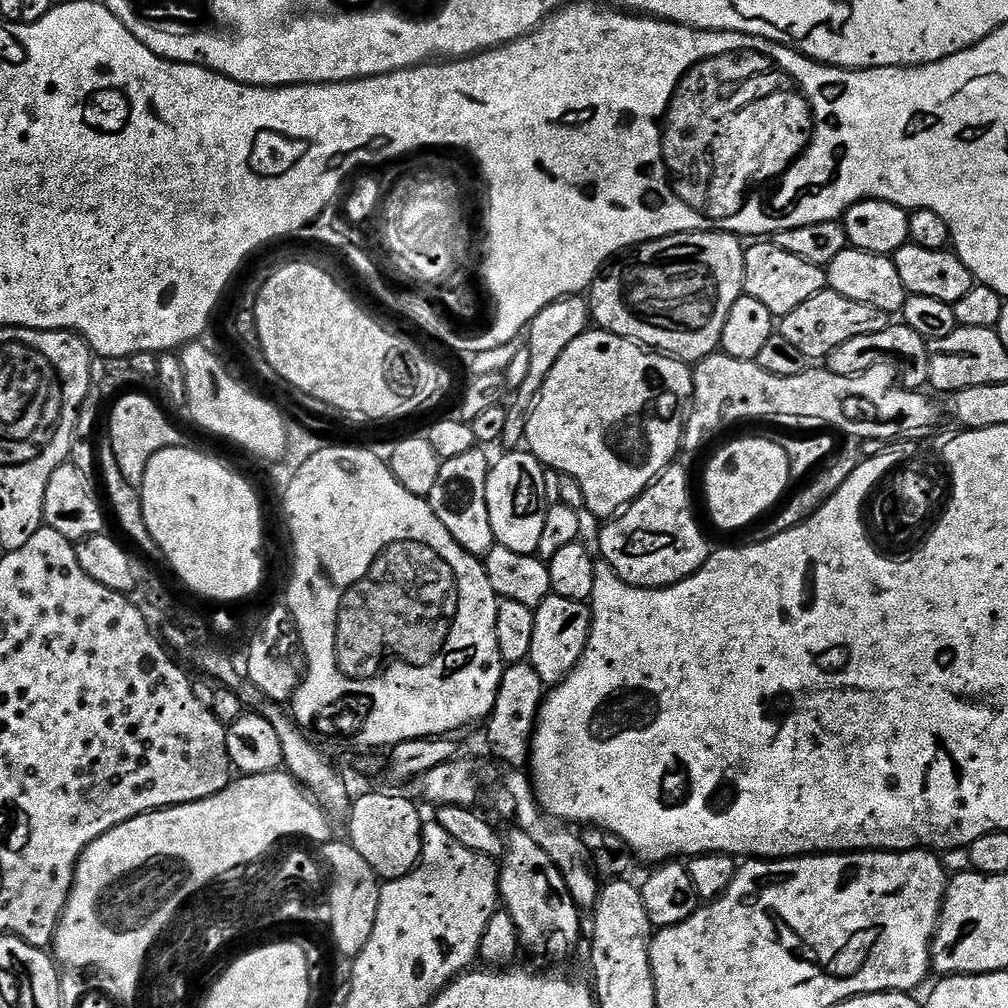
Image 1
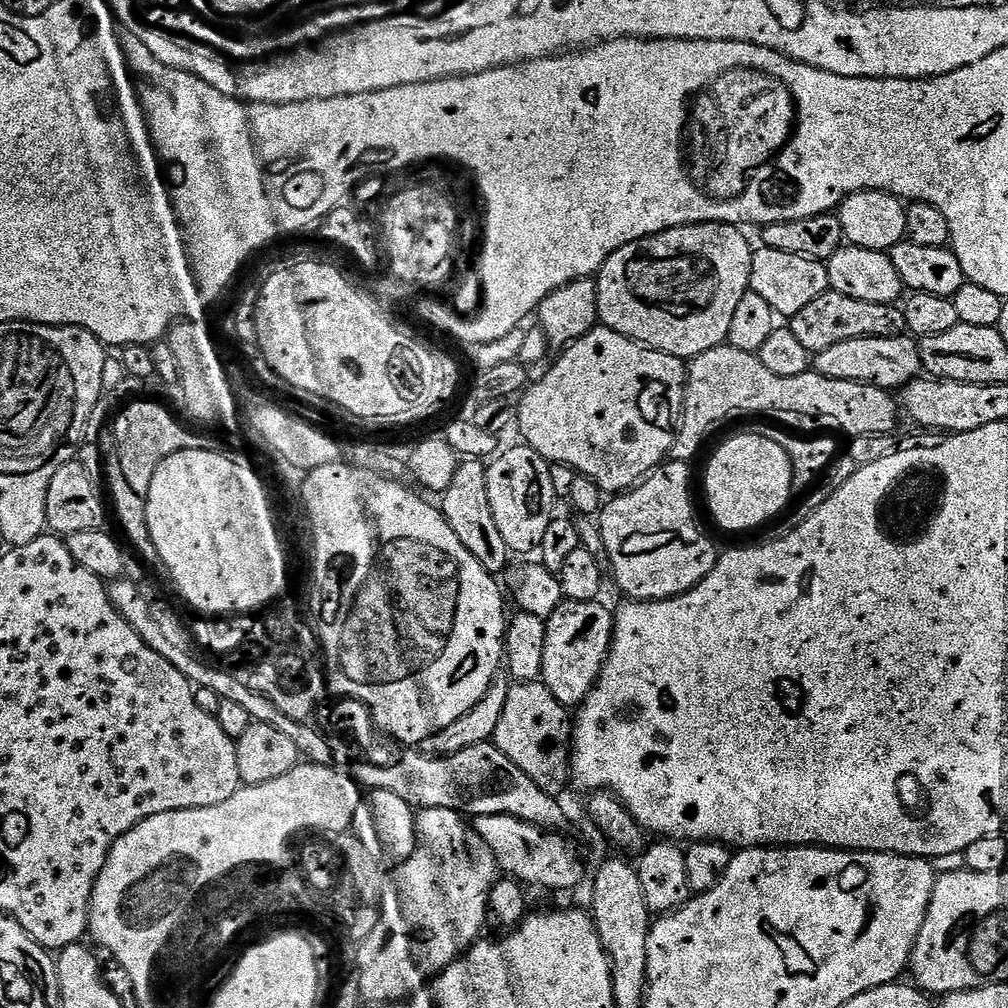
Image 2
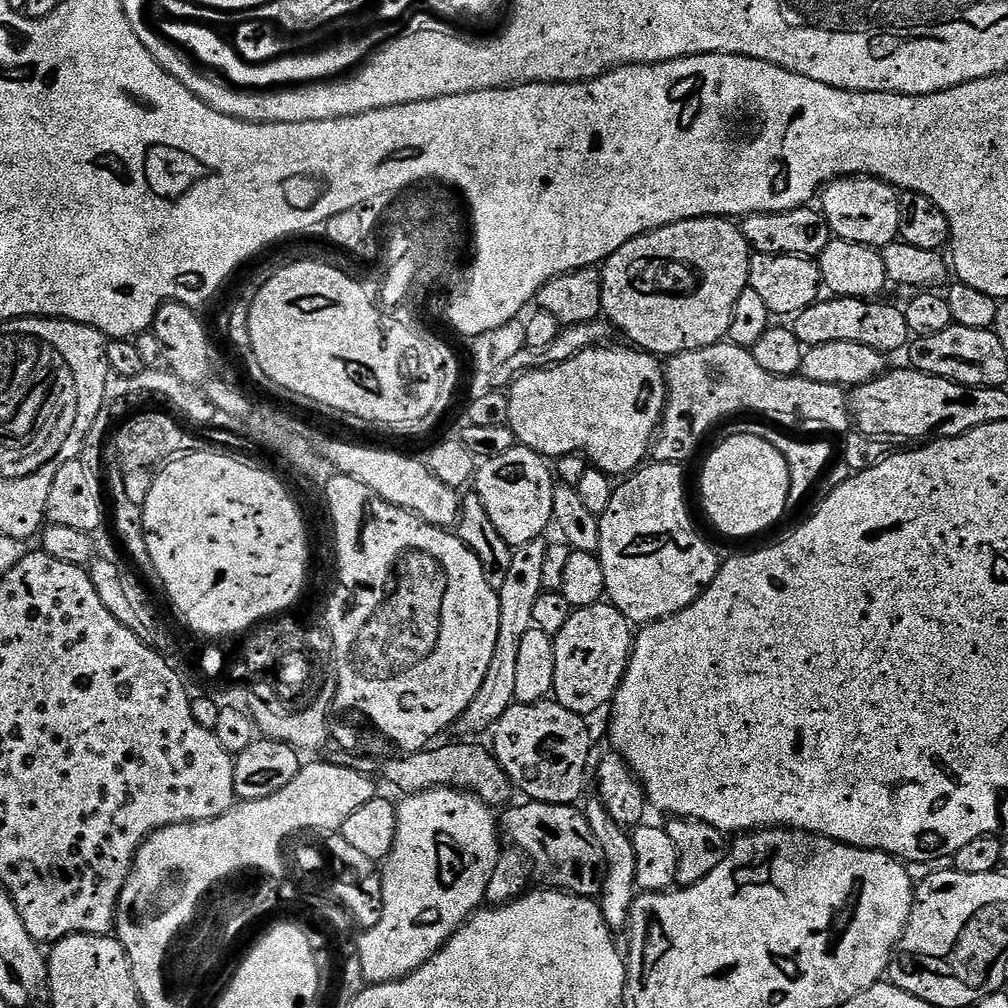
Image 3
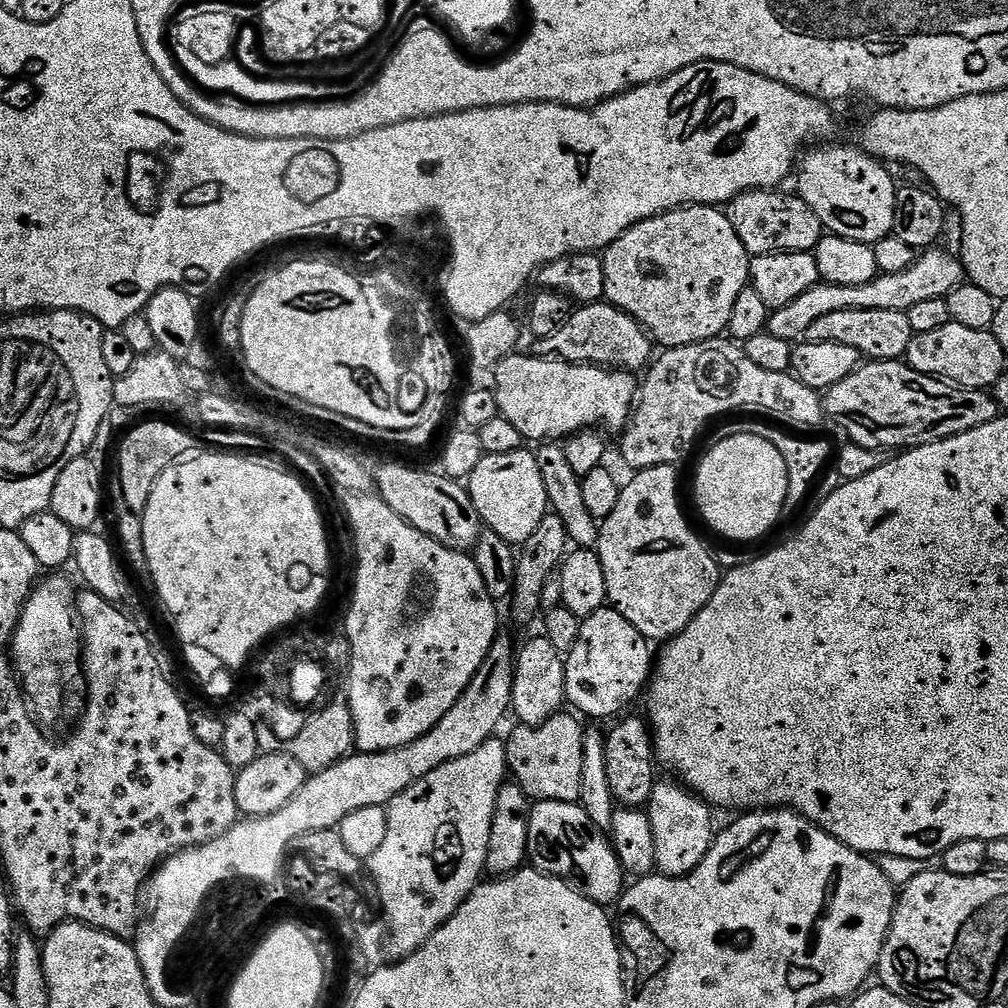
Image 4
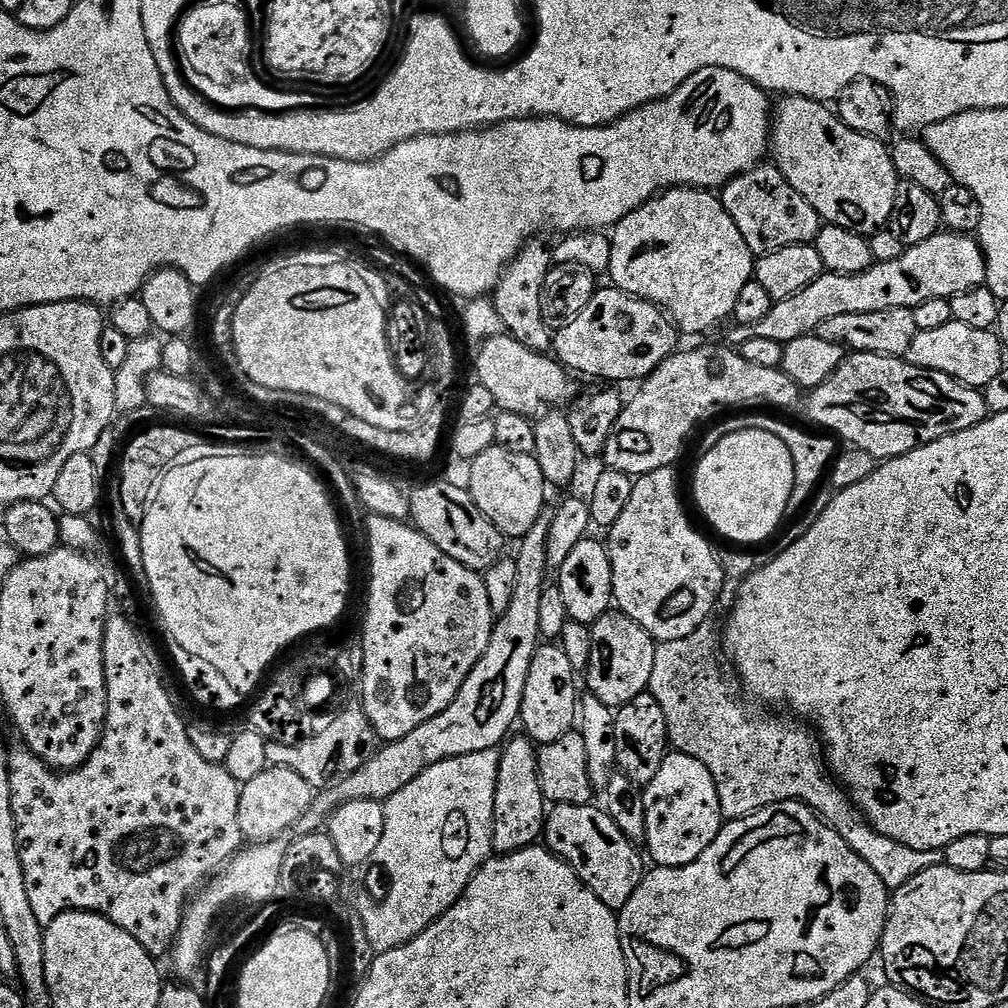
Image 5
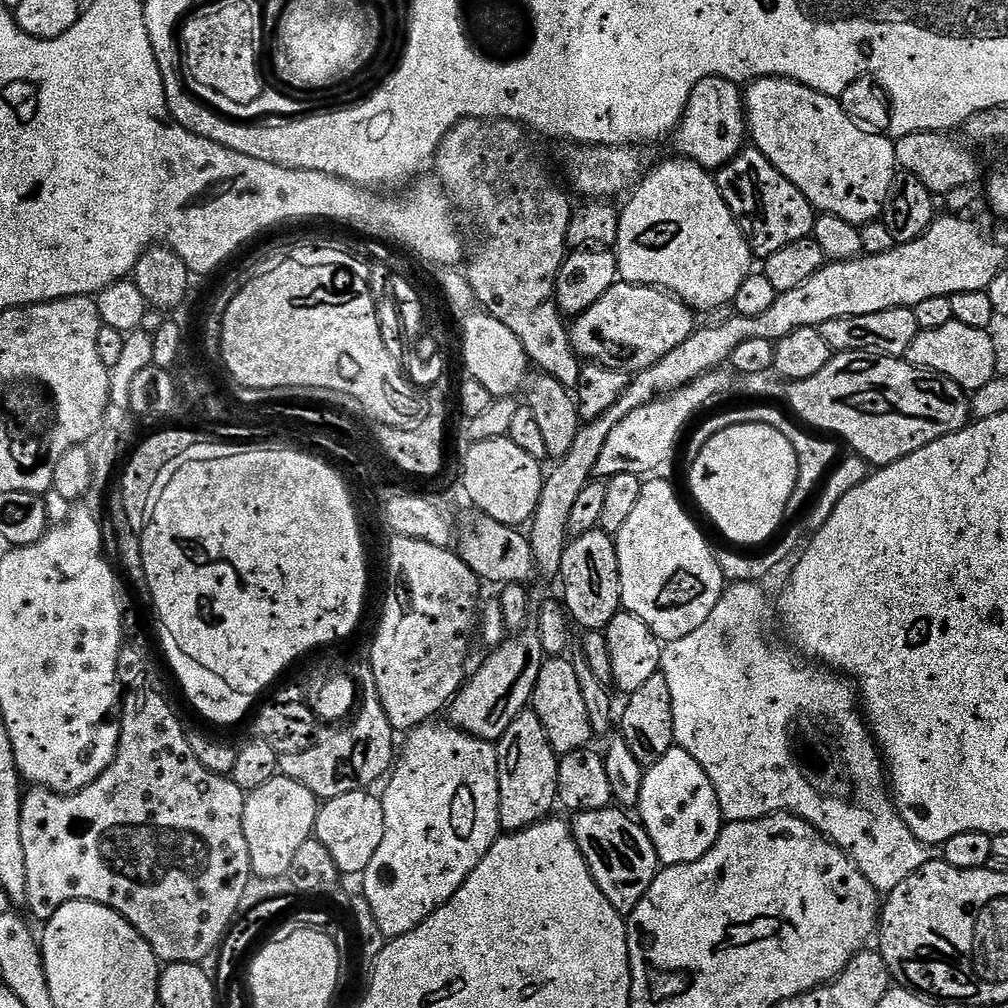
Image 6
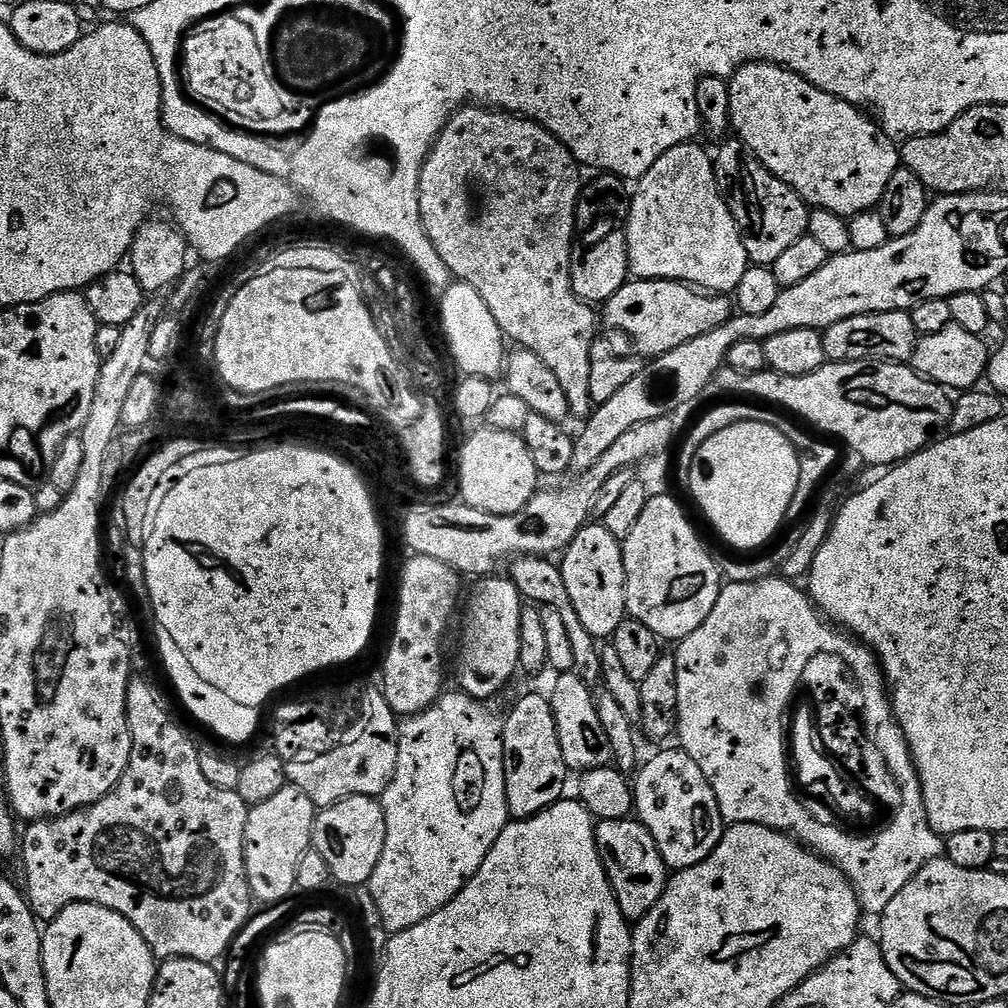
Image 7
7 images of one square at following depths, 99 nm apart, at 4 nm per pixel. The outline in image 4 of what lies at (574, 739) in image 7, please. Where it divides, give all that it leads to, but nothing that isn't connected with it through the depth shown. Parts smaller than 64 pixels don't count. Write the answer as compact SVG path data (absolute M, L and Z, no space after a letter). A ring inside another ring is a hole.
M537 634L533 640L528 640L524 645L519 645L518 651L515 653L515 672L512 682L512 701L511 711L516 711L517 721L521 725L537 727L539 724L547 722L551 716L559 713L565 707L566 697L564 695L564 687L566 686L566 670L564 665L565 657L556 649L554 642L550 642L548 637L543 634Z

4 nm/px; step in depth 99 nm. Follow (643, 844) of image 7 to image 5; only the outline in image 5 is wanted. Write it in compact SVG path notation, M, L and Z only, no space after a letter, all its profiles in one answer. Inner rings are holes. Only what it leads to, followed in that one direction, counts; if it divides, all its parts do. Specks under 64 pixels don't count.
M557 804L547 813L543 843L549 852L565 860L582 878L582 882L609 910L619 913L630 902L630 894L638 890L646 871L645 857L637 845L608 817L603 807Z

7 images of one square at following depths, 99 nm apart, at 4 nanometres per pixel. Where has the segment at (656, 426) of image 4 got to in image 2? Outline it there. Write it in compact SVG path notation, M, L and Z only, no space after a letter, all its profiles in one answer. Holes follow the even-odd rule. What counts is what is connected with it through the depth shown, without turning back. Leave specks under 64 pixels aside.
M725 342L719 344L714 350L706 350L706 354L692 357L687 365L684 406L678 412L678 427L674 432L670 456L673 460L691 461L691 456L698 455L700 447L727 420L732 420L735 416L769 416L770 419L777 420L785 429L795 430L800 434L820 434L828 429L835 430L837 433L845 432L845 437L851 438L895 433L897 431L896 412L898 416L898 404L893 393L878 388L875 384L859 384L853 380L842 382L834 378L826 378L815 370L798 374L794 378L778 378L778 374L770 374L770 370L762 366L759 355L743 352Z

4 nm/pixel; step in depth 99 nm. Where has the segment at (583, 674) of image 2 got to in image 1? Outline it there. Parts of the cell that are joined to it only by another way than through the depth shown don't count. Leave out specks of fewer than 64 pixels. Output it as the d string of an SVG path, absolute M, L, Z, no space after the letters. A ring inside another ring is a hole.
M550 595L534 609L534 642L530 644L527 663L537 671L546 686L561 684L580 665L590 632L592 630L592 610L585 601Z

